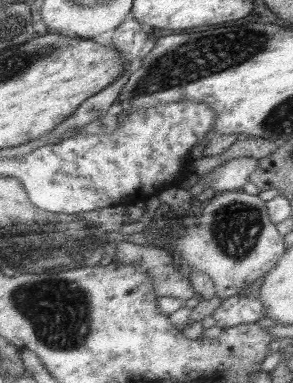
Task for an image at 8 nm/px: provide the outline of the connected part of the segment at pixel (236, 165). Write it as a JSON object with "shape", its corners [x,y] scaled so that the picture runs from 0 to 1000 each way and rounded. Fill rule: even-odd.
{"shape":[[[863,410],[788,413],[765,431],[727,439],[700,462],[683,462],[638,499],[666,514],[693,501],[700,486],[713,486],[734,504],[819,496],[843,478],[843,462],[877,436],[877,426],[884,418]]]}

